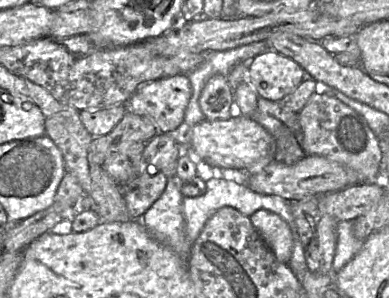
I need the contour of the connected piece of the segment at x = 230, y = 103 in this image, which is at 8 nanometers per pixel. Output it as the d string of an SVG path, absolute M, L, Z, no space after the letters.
M212 76L199 97L200 109L207 120L228 119L235 111L233 89L228 84L226 76Z

